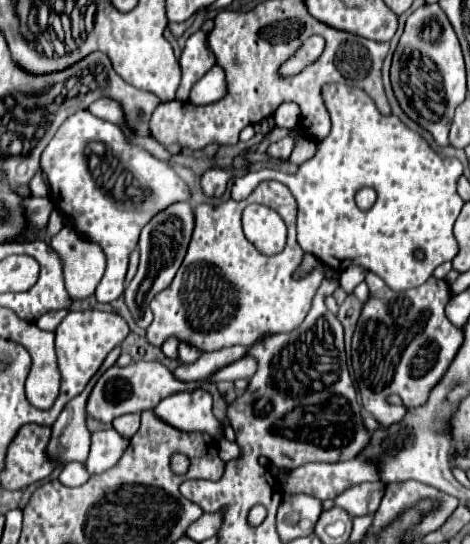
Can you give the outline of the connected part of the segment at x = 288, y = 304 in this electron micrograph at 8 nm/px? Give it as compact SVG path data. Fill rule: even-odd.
M263 181L245 201L227 199L219 205L197 205L195 231L185 261L169 289L163 289L151 301L155 321L147 327L147 341L161 347L171 335L199 351L219 351L233 345L253 345L263 335L293 331L307 317L317 287L323 281L323 269L315 269L303 281L293 279L293 271L303 257L295 239L295 217L295 199L279 181ZM249 203L263 203L285 219L289 237L287 247L279 255L267 257L245 239L241 213Z

